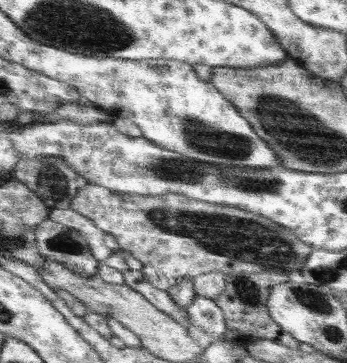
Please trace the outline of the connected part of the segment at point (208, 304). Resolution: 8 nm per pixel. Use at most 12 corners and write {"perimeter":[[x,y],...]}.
{"perimeter":[[195,295],[186,308],[188,335],[204,347],[227,331],[214,300]]}

